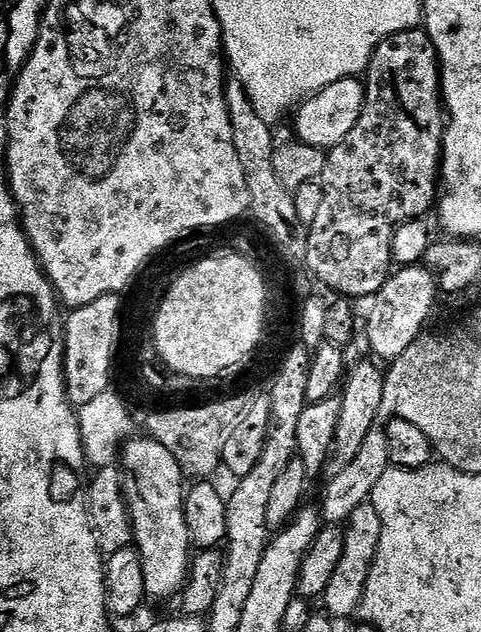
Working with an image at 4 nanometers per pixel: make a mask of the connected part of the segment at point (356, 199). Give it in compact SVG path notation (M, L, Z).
M408 29L406 31L398 31L395 35L388 35L386 39L382 39L379 42L378 47L375 49L374 55L371 57L371 62L369 64L370 70L373 72L375 70L375 75L379 78L379 92L376 95L373 95L373 98L366 104L365 110L362 115L359 116L359 120L357 121L357 125L353 130L351 130L351 134L347 136L345 142L337 147L330 148L329 151L329 158L327 161L327 169L325 172L325 186L323 188L323 192L325 193L325 201L321 205L321 211L317 214L316 223L313 224L309 228L309 246L306 248L305 256L307 260L307 266L309 268L310 273L312 272L314 278L325 284L331 286L333 290L337 291L340 296L346 297L348 300L357 301L357 299L367 299L370 297L378 296L379 292L382 291L383 286L387 284L387 280L391 278L393 274L393 260L391 255L391 242L394 240L394 235L396 228L402 226L403 223L407 223L411 220L426 216L428 212L427 210L434 208L437 203L437 194L435 195L435 183L437 187L437 180L440 178L441 175L441 139L440 136L437 134L434 135L433 132L430 131L427 127L422 127L419 123L427 123L431 119L431 115L435 115L438 111L441 111L441 64L439 62L439 54L435 51L435 45L431 38L427 35L426 30L423 29Z

